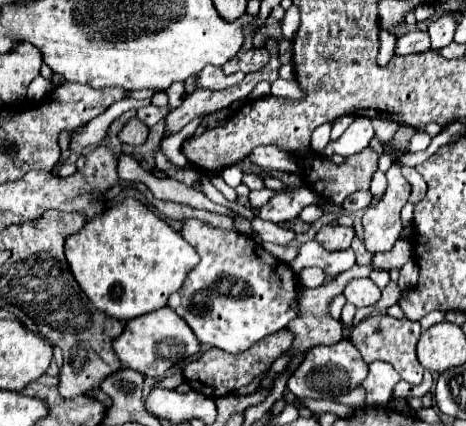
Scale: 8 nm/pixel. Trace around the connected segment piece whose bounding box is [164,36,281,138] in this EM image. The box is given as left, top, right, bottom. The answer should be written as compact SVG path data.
M268 36L268 38L266 38L266 48L268 48L268 52L270 52L269 63L263 69L248 74L238 86L220 90L220 92L200 88L200 90L196 90L194 94L186 96L184 102L182 102L174 112L170 112L170 116L166 118L164 138L178 134L178 132L180 132L190 120L194 120L194 118L208 116L208 114L212 114L212 112L224 110L224 108L228 108L232 102L236 102L236 100L240 100L240 98L246 98L260 80L274 82L276 78L279 78L278 70L281 63L278 59L278 44L280 44L278 38L274 38L274 36Z

